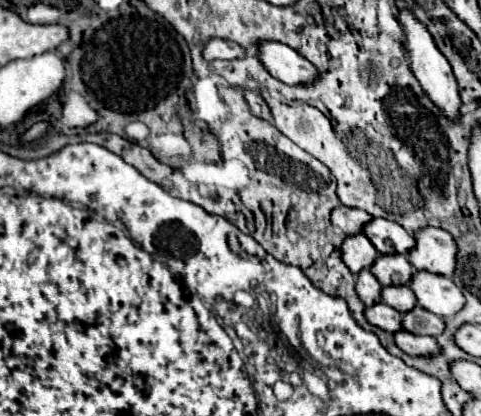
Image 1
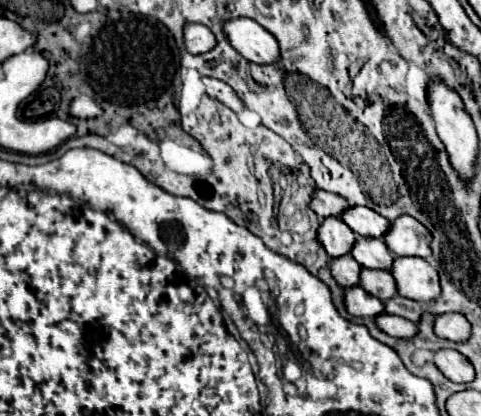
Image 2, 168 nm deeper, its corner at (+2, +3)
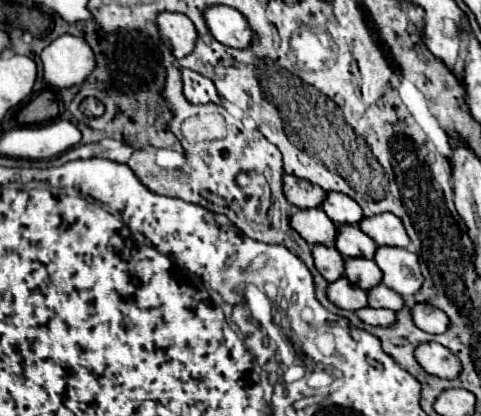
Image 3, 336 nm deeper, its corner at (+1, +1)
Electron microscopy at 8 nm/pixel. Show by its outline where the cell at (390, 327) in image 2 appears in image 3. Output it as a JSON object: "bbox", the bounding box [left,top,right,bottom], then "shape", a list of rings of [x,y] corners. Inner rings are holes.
{"bbox":[354,308,396,326],"shape":[[[362,308],[362,310],[356,310],[354,312],[364,324],[372,324],[372,326],[390,326],[394,324],[396,320],[396,314],[392,310],[386,310],[386,308]]]}

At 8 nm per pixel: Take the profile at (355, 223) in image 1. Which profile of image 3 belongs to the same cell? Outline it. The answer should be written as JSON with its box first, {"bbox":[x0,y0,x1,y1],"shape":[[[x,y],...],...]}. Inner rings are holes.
{"bbox":[282,174,326,208],"shape":[[[290,174],[282,176],[282,184],[284,184],[286,200],[298,208],[318,208],[326,198],[326,192],[320,186],[314,186]]]}

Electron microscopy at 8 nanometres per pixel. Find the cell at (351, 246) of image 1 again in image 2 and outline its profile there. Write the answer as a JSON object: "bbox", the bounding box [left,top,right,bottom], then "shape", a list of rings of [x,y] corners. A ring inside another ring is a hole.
{"bbox":[319,218,357,258],"shape":[[[325,218],[319,228],[319,240],[331,258],[351,254],[357,240],[355,232],[341,218]]]}

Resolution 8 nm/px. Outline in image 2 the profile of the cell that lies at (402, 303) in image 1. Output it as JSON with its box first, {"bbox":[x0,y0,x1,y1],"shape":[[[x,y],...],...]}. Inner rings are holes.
{"bbox":[361,270,397,300],"shape":[[[361,270],[361,288],[365,288],[371,296],[379,300],[389,300],[397,294],[397,284],[393,284],[393,276],[387,270]]]}

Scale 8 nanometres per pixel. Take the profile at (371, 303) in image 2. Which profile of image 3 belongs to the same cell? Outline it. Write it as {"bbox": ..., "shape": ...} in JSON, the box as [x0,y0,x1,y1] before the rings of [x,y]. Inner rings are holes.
{"bbox":[326,276,368,310],"shape":[[[346,276],[338,278],[336,282],[328,284],[328,292],[326,292],[328,300],[332,304],[336,304],[338,308],[344,310],[360,310],[364,306],[368,306],[368,298],[364,290],[358,290],[358,286],[354,286]]]}

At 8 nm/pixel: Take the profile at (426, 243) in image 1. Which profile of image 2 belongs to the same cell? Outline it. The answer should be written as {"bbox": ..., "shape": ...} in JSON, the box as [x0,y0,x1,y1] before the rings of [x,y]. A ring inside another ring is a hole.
{"bbox":[385,216,433,258],"shape":[[[399,216],[391,224],[393,228],[385,234],[385,244],[395,256],[429,258],[429,252],[433,252],[433,236],[429,236],[429,230],[419,220],[413,220],[411,216]]]}

